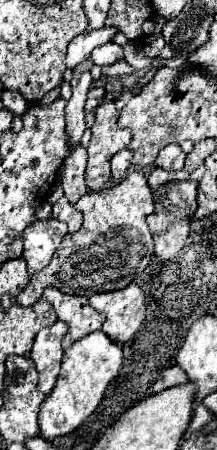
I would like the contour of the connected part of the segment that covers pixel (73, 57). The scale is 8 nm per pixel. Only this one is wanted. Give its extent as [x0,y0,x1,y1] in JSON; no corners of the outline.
[67,27,117,69]

